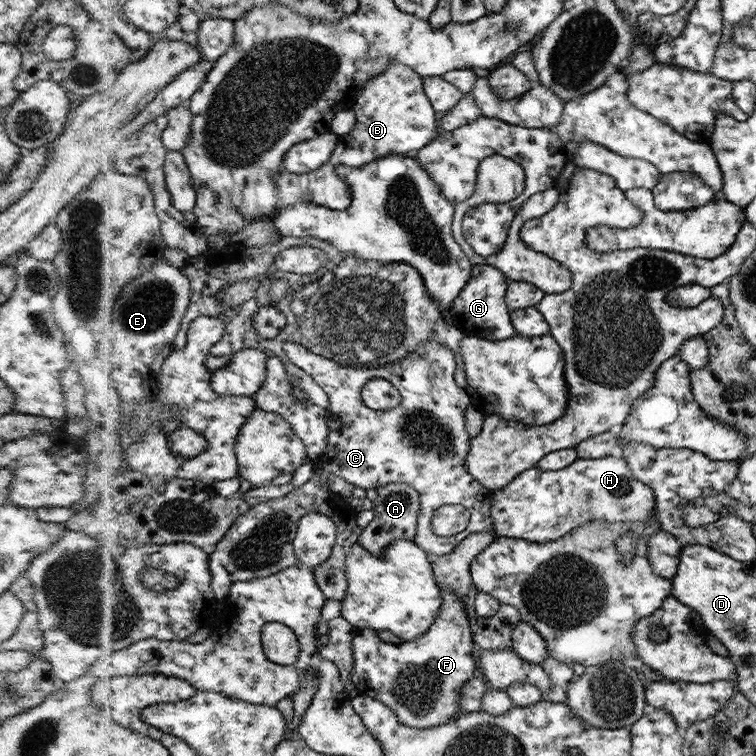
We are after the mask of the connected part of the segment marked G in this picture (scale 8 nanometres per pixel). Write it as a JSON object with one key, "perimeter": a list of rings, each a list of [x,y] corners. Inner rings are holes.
{"perimeter":[[[478,264],[473,268],[473,274],[466,284],[465,290],[453,304],[451,316],[453,325],[468,336],[486,340],[506,340],[516,337],[516,331],[510,322],[512,314],[508,314],[504,294],[506,294],[506,276],[500,269],[486,264]]]}

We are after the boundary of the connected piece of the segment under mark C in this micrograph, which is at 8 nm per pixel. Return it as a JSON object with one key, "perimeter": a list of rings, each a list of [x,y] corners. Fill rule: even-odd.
{"perimeter":[[[428,340],[408,358],[378,368],[354,368],[354,366],[340,364],[336,360],[330,360],[330,357],[316,354],[298,341],[288,341],[284,349],[291,358],[291,362],[301,371],[312,375],[314,380],[326,389],[331,398],[329,422],[332,434],[329,436],[329,446],[326,447],[324,456],[316,460],[317,465],[322,468],[322,475],[315,478],[322,484],[322,488],[332,490],[330,476],[340,476],[350,484],[363,487],[365,490],[378,488],[388,483],[406,483],[413,486],[420,493],[421,516],[417,520],[417,536],[412,541],[430,555],[449,555],[470,535],[489,531],[494,533],[493,527],[496,526],[496,522],[492,517],[493,492],[487,489],[473,473],[470,473],[465,464],[472,447],[470,436],[466,432],[466,411],[471,396],[469,392],[462,390],[460,385],[454,384],[456,360],[454,360],[452,349],[446,348],[438,340],[432,340],[432,342]],[[377,377],[389,380],[401,392],[403,399],[400,407],[380,411],[371,410],[365,406],[360,392],[364,390],[365,383]],[[445,504],[462,504],[470,510],[471,517],[464,531],[441,537],[432,531],[430,522],[434,510],[438,510]]]}

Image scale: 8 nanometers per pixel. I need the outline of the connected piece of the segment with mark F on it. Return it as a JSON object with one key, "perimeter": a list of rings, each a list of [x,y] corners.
{"perimeter":[[[441,589],[441,594],[445,602],[440,616],[437,617],[436,624],[418,640],[403,642],[401,645],[389,644],[379,638],[377,631],[368,628],[353,630],[354,671],[351,673],[351,680],[359,691],[358,694],[385,702],[397,713],[401,723],[410,727],[436,727],[458,718],[458,714],[463,710],[461,688],[472,680],[474,672],[474,642],[466,605],[454,591]]]}

